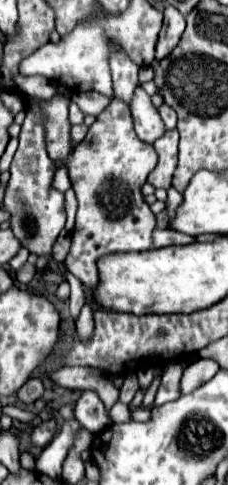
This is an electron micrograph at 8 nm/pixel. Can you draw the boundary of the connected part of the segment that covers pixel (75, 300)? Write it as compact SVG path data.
M65 273L65 279L69 281L71 285L71 297L69 297L69 309L71 309L71 317L77 319L79 317L79 311L81 307L85 305L85 291L83 291L83 285L77 277L73 277L71 273Z

